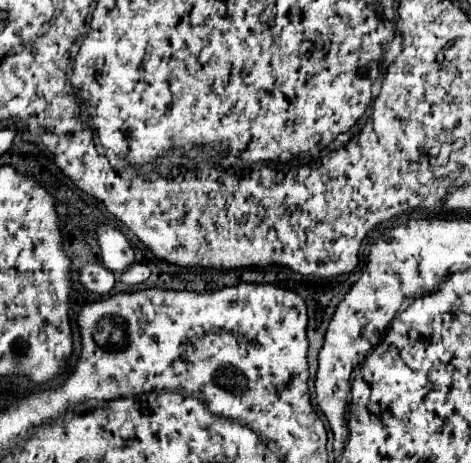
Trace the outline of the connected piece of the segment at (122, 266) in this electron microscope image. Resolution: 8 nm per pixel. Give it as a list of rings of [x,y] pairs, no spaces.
[[[96,224],[96,240],[102,262],[112,272],[124,272],[135,261],[135,248],[120,230],[108,224]]]

